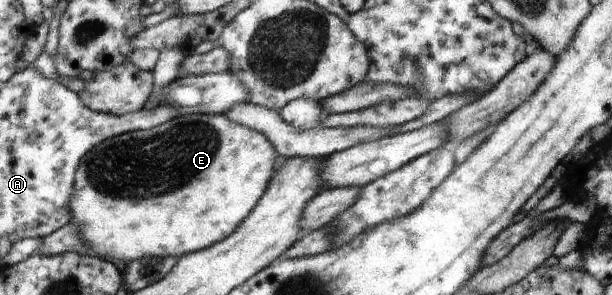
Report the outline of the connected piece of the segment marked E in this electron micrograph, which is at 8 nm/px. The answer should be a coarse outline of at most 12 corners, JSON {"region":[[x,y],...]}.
{"region":[[223,114],[104,140],[76,180],[91,254],[224,240],[278,157]]}

